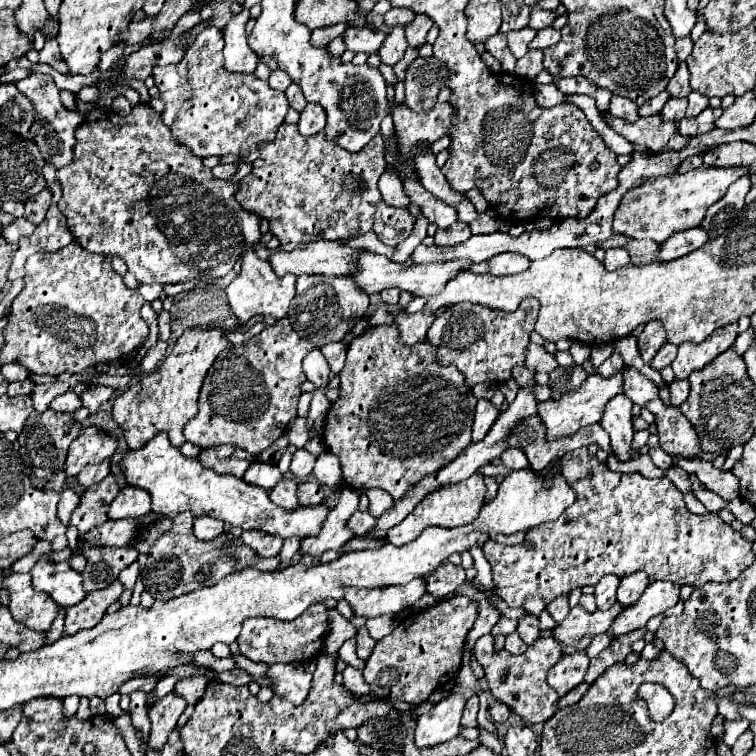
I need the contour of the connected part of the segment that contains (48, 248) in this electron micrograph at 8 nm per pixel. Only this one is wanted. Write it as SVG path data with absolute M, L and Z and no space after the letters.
M52 204L46 214L46 220L36 226L34 234L26 236L18 242L20 248L14 254L14 260L12 260L12 266L8 272L8 280L14 282L24 276L24 262L28 260L28 256L32 256L36 252L58 252L64 246L68 246L70 242L74 242L74 236L68 232L58 206Z

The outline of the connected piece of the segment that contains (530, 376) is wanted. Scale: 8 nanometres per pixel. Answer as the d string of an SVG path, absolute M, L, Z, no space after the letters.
M514 366L512 378L518 382L518 386L524 386L524 384L534 380L534 372L530 372L526 366Z

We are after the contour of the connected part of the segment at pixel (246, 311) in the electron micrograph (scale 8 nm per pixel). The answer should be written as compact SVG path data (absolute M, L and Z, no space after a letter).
M254 246L246 248L240 258L242 258L240 272L226 288L230 306L232 306L232 312L234 312L236 320L238 320L238 324L250 320L256 314L272 316L272 318L284 318L288 314L290 302L292 302L292 298L296 294L296 276L294 274L286 274L284 278L276 276L272 266L270 266L270 262L260 260L256 256L256 248Z

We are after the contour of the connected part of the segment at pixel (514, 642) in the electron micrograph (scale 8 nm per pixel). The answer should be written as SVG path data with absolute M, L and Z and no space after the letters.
M514 632L514 634L508 634L508 636L506 636L504 648L506 648L510 654L522 654L528 646L526 646L526 644L522 642L522 638L518 638L518 634Z

